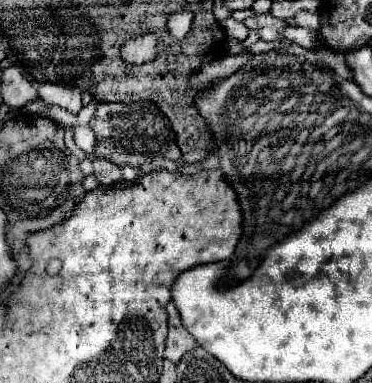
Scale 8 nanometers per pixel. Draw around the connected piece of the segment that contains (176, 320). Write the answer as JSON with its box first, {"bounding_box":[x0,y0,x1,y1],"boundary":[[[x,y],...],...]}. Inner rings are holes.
{"bounding_box":[164,303,196,363],"boundary":[[[168,303],[168,339],[166,339],[166,351],[164,357],[172,363],[178,363],[182,359],[182,353],[196,347],[196,341],[190,337],[188,329],[180,321],[180,313],[176,305]]]}

